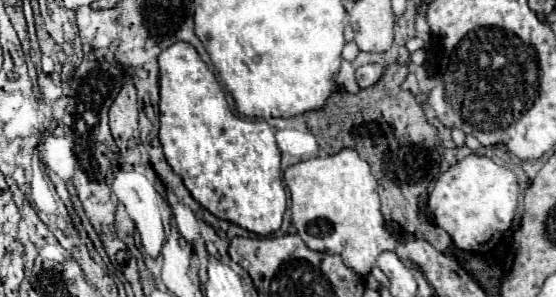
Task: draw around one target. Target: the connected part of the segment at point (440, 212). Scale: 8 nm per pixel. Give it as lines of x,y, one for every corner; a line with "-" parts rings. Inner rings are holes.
470,154
468,158
450,166
436,182
428,206
434,214
436,224
450,234
454,244
466,252
480,252
480,246
488,244
494,236
494,243
514,220
518,200
518,182
512,170
494,164
490,158

